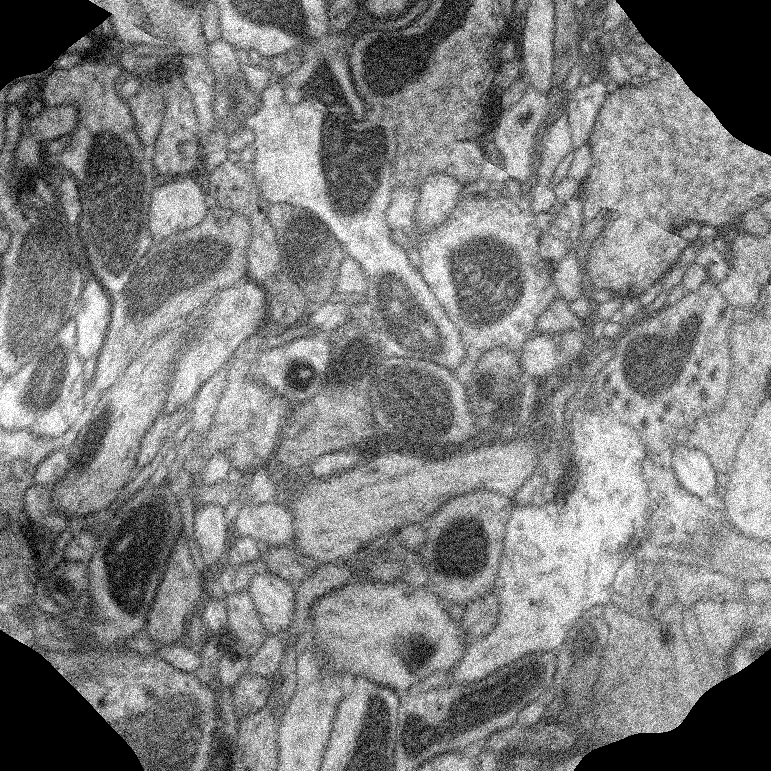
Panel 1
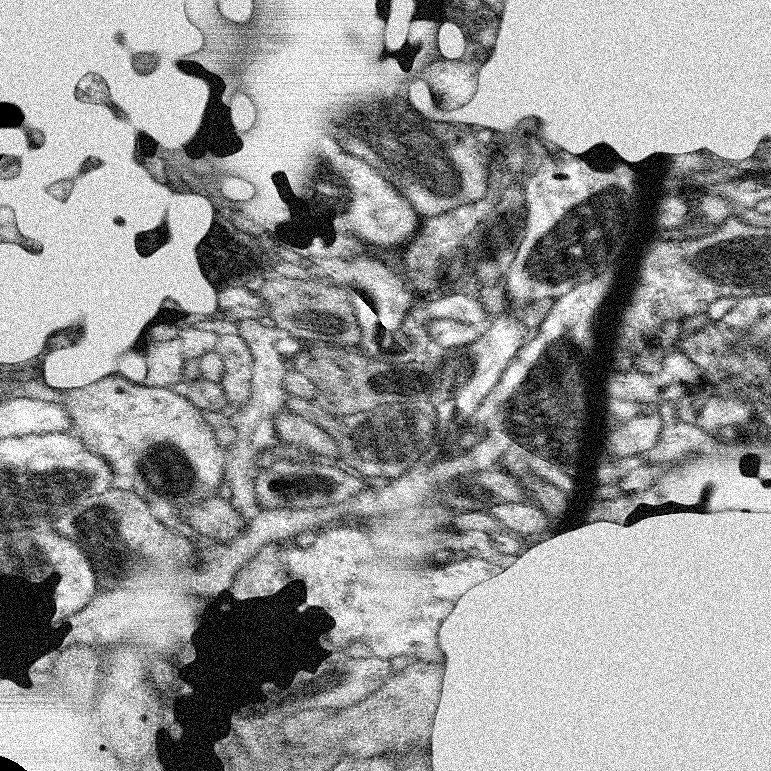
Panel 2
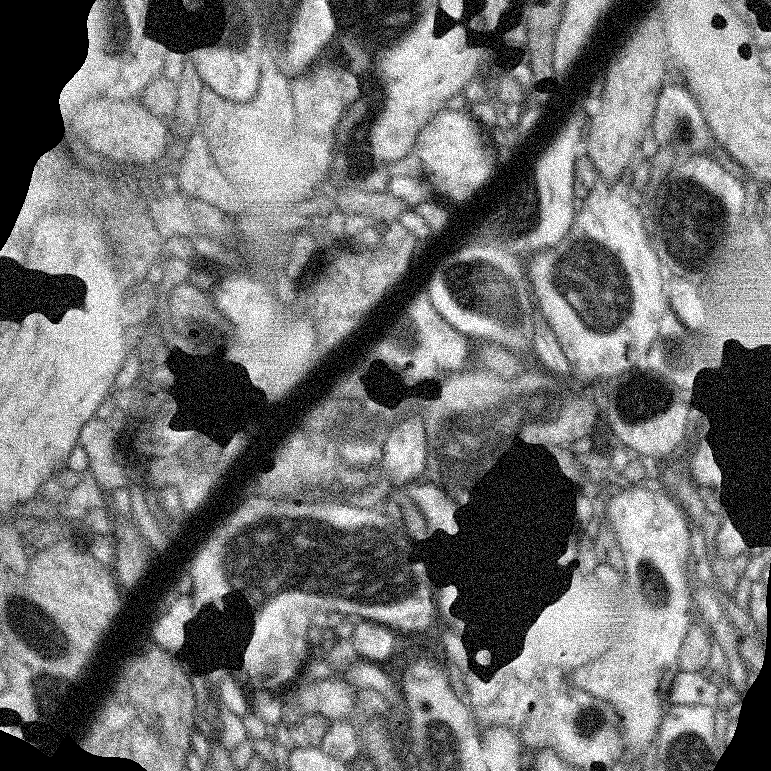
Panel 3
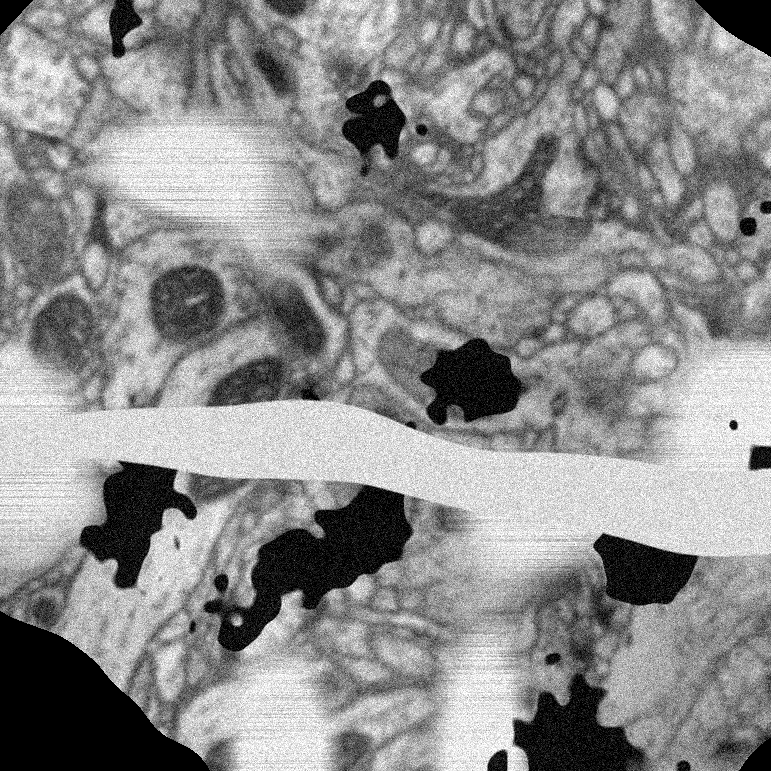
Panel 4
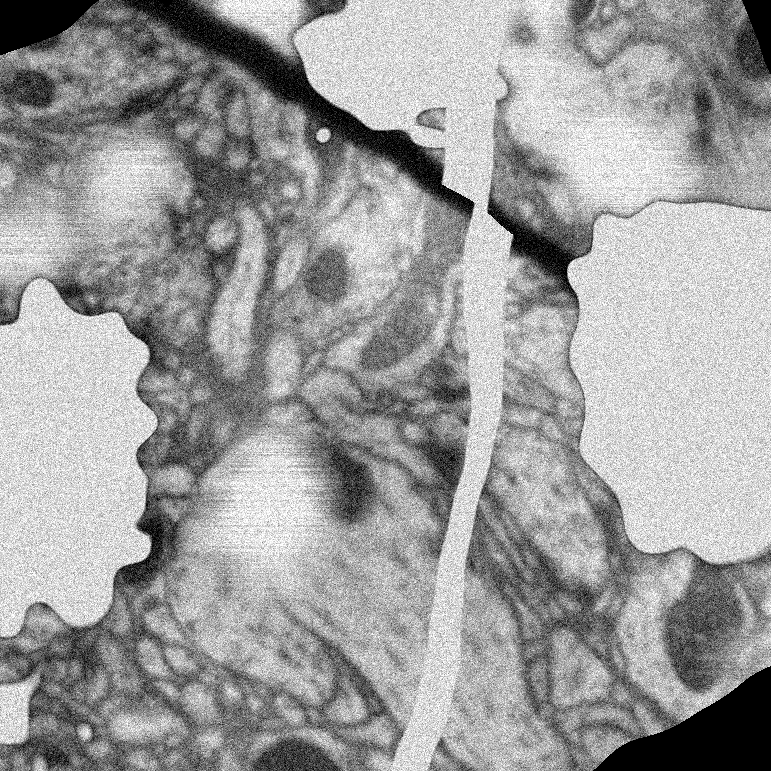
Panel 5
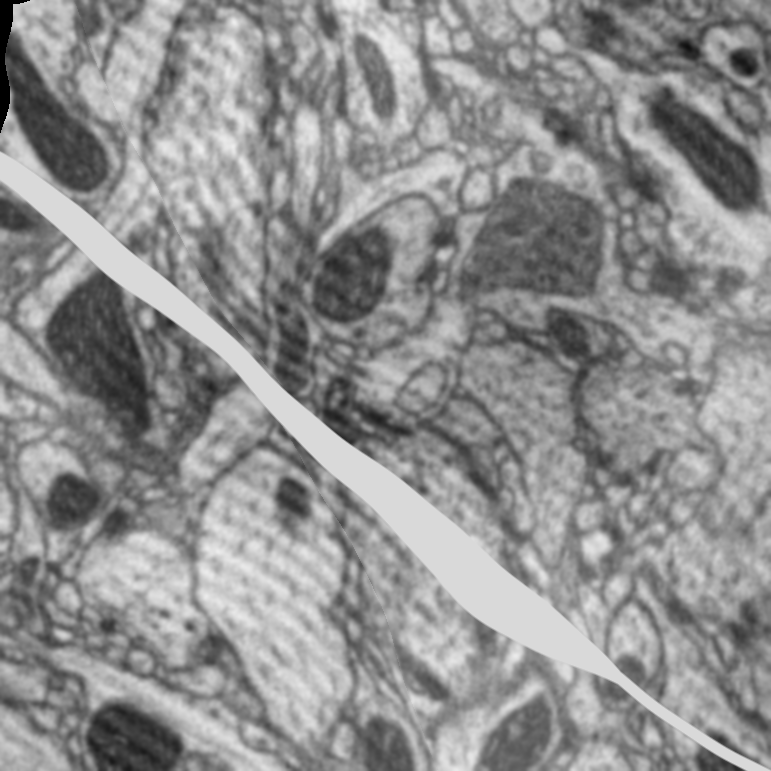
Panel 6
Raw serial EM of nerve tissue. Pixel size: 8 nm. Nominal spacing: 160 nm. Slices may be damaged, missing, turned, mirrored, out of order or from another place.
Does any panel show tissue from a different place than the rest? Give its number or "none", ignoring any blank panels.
none

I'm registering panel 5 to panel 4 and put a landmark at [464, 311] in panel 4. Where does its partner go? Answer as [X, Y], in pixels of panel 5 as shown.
[356, 298]

